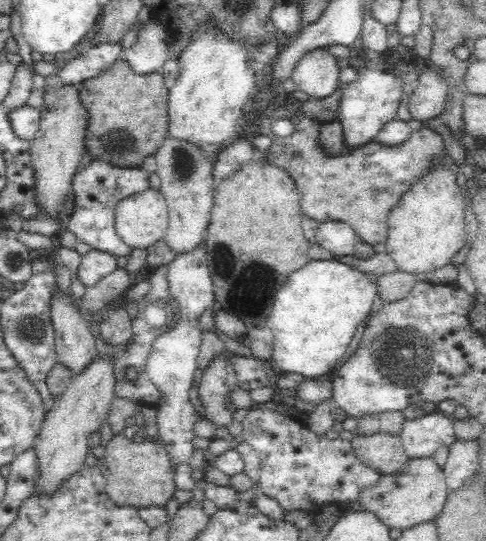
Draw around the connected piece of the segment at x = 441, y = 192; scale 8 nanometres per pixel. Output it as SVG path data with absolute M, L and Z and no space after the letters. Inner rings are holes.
M439 165L426 176L422 176L412 192L406 192L399 201L400 208L393 208L387 218L386 254L402 272L426 274L450 263L465 244L466 226L464 212L467 203L461 183L455 180L454 172L448 165Z

